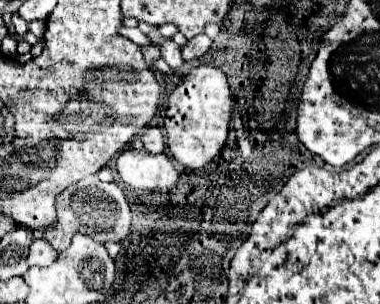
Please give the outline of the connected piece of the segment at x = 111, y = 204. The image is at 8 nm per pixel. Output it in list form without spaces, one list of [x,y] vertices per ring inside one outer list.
[[[93,181],[85,187],[67,187],[59,197],[57,197],[57,223],[43,233],[43,239],[47,239],[57,253],[69,247],[71,237],[75,233],[85,233],[91,235],[99,243],[107,241],[123,241],[131,233],[131,219],[133,211],[127,203],[127,197],[123,189],[117,183],[103,183],[103,181]]]

